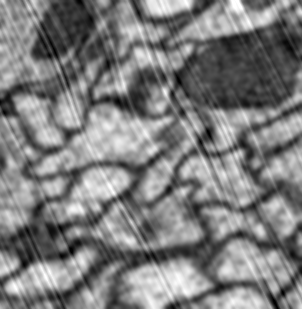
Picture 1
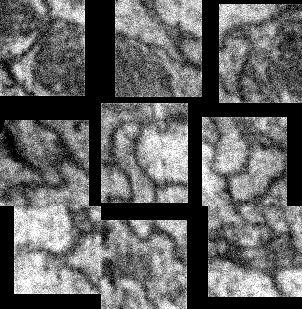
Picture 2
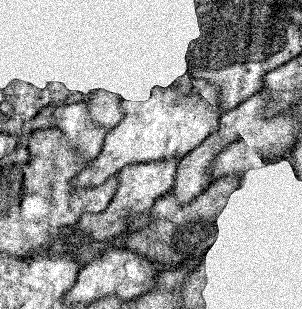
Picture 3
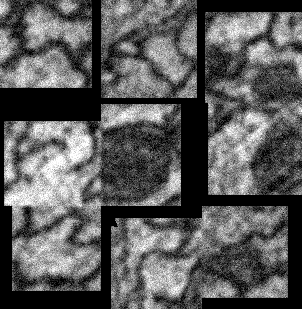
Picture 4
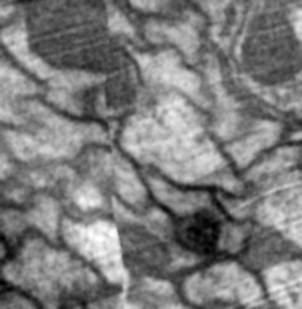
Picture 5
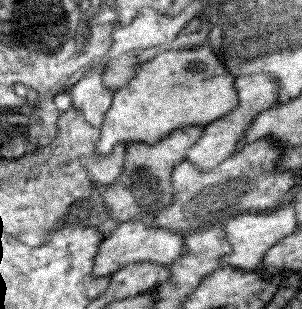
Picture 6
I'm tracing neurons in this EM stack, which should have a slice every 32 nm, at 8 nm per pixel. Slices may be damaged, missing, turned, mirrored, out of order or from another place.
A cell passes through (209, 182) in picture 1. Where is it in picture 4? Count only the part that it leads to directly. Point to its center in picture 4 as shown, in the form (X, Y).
(54, 254)

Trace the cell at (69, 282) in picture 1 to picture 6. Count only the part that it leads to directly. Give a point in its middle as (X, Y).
(135, 241)

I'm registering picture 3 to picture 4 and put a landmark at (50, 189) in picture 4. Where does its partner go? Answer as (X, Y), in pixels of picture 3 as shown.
(157, 124)

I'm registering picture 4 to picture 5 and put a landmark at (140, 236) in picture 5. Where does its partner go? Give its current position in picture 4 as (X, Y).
(280, 69)

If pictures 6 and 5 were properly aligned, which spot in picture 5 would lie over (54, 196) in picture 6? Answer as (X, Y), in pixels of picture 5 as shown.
(290, 220)

